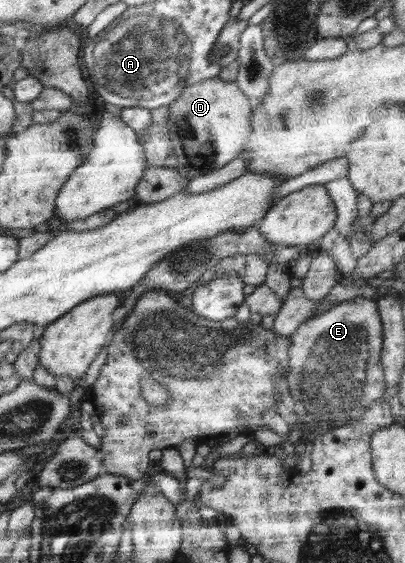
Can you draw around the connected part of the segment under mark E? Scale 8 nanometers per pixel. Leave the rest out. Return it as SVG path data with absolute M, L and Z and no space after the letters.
M359 295L351 301L325 307L301 324L289 338L292 341L288 350L288 372L285 378L295 402L297 424L303 425L305 435L319 437L331 432L333 428L355 421L365 414L365 410L373 402L385 395L386 386L380 357L383 342L382 320L374 299Z

